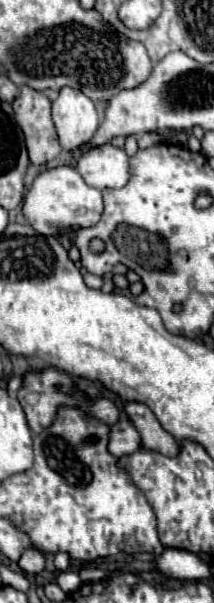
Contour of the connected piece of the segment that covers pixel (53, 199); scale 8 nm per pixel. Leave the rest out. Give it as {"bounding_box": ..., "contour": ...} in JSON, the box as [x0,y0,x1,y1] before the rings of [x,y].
{"bounding_box":[23,166,103,236],"contour":[[[59,166],[39,174],[25,196],[23,214],[27,222],[45,236],[59,236],[59,230],[81,230],[99,222],[103,214],[101,190],[85,184],[81,174],[71,166]]]}

